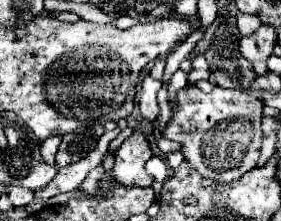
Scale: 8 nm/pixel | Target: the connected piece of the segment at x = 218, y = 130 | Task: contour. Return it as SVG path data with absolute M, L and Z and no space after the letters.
M185 86L179 90L177 98L179 104L163 134L169 140L183 144L185 160L195 166L203 178L233 182L255 168L261 150L263 104L251 92L215 86L211 94L203 94L197 86Z

